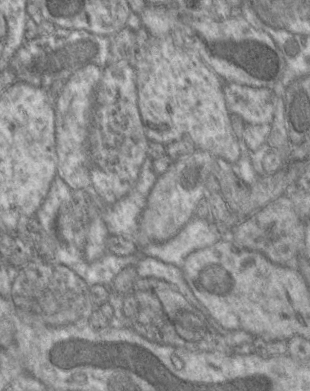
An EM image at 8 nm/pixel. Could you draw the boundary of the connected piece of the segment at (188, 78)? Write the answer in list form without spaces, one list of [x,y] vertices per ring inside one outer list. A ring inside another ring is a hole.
[[[150,36],[145,57],[133,66],[139,113],[148,140],[166,145],[188,139],[196,149],[223,158],[230,165],[240,158],[238,139],[226,107],[224,82],[200,56],[175,45],[171,37]]]

